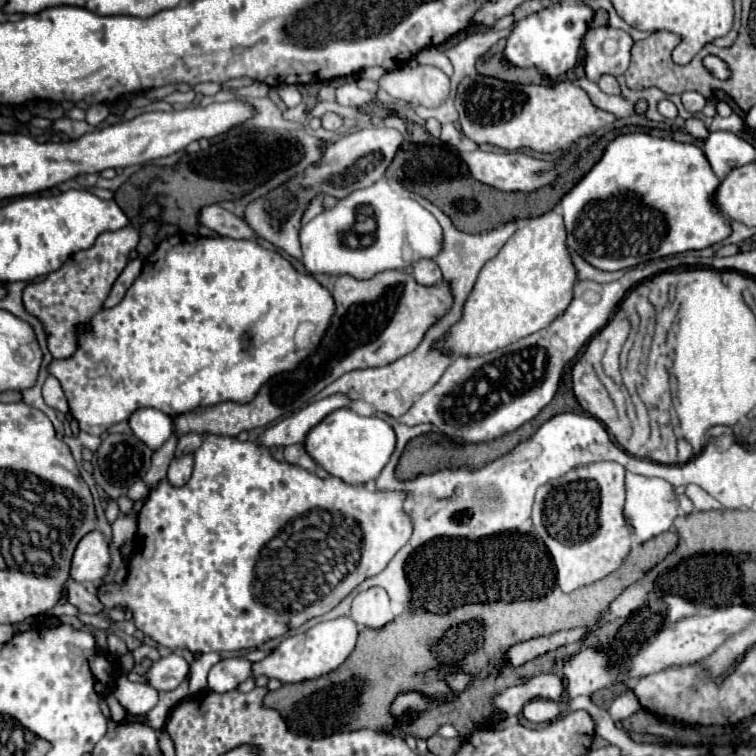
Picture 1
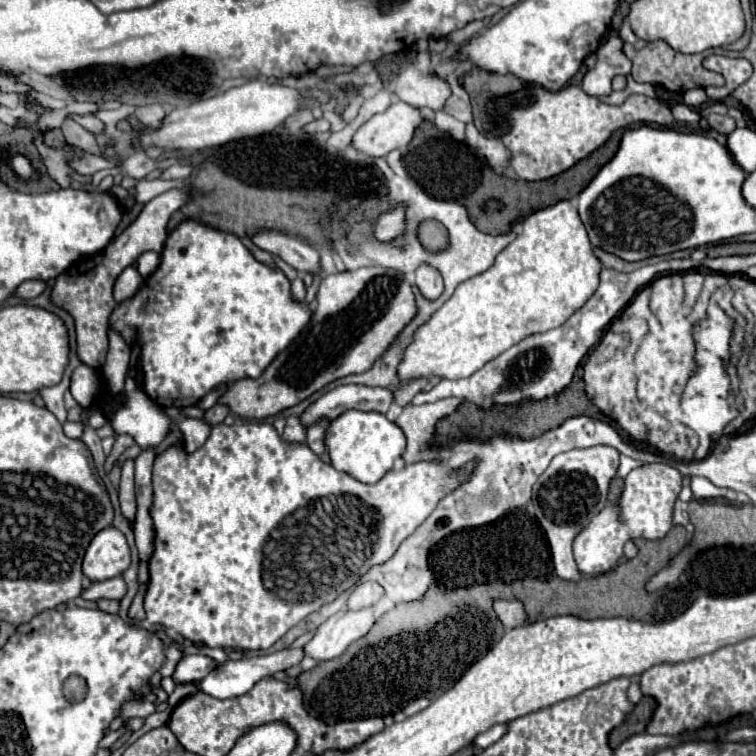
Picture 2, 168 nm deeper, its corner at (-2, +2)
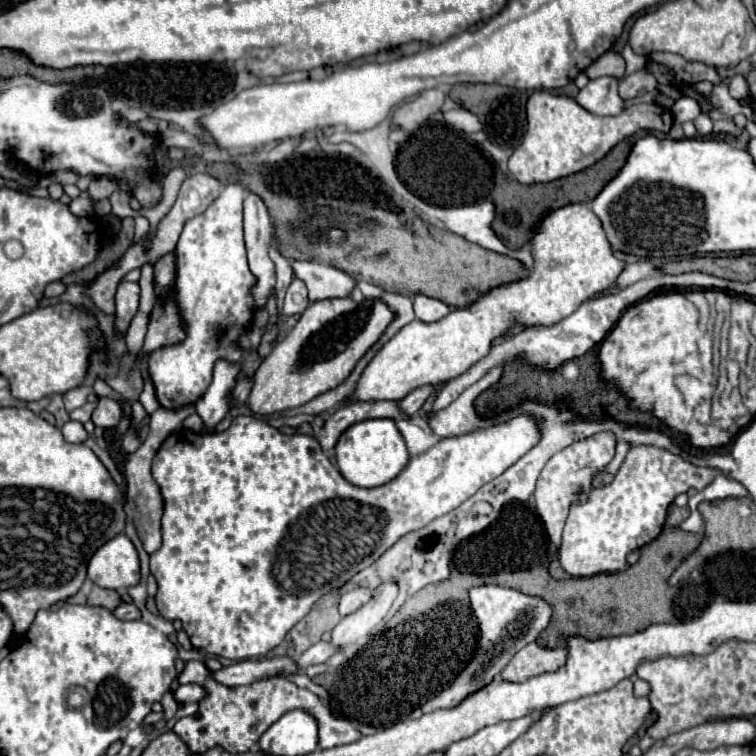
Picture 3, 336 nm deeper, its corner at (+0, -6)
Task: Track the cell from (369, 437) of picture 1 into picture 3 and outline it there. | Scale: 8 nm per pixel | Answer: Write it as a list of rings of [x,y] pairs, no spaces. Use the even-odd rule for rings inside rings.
[[[367,419],[351,425],[341,433],[335,445],[335,457],[339,473],[357,487],[379,487],[391,481],[409,461],[405,441],[393,419]]]

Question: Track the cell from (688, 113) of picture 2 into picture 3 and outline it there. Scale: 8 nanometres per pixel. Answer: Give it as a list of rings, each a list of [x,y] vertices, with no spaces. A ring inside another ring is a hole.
[[[701,113],[699,117],[695,117],[693,125],[695,125],[695,129],[697,129],[697,133],[699,133],[699,135],[711,135],[713,121],[711,121],[711,119],[709,119],[705,113]]]

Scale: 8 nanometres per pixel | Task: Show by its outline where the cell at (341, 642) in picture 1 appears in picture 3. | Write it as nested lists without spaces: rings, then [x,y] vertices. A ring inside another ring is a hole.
[[[385,583],[373,591],[373,599],[357,609],[355,613],[343,617],[339,625],[331,631],[331,643],[345,651],[349,645],[367,637],[387,615],[393,599],[397,597],[397,585]]]

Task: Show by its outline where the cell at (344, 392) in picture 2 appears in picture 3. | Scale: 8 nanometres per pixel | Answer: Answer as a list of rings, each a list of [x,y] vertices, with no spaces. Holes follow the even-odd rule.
[[[425,385],[425,387],[415,389],[415,391],[409,393],[407,397],[399,399],[397,405],[399,405],[401,413],[405,413],[405,415],[415,415],[415,413],[421,409],[421,405],[425,403],[425,399],[431,395],[431,389],[435,389],[435,387],[433,387],[433,385]]]

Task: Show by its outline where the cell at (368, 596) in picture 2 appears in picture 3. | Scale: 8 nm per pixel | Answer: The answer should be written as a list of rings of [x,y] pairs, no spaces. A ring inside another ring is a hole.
[[[355,587],[355,589],[347,591],[341,597],[341,601],[339,601],[339,613],[345,617],[345,615],[357,611],[359,607],[363,607],[369,601],[371,601],[371,589],[367,589],[367,587]]]

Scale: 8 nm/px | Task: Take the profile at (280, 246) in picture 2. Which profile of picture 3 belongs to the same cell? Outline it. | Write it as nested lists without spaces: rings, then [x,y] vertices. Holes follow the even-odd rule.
[[[291,261],[291,269],[307,285],[311,303],[327,297],[349,297],[355,287],[353,277],[317,261]]]

